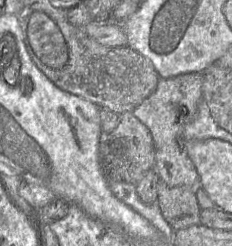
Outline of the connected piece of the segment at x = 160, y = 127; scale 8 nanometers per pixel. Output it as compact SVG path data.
M202 73L160 77L155 91L132 112L150 131L154 143L155 169L160 179L169 186L193 188L199 181L197 170L187 154L184 129L193 121L202 97Z

